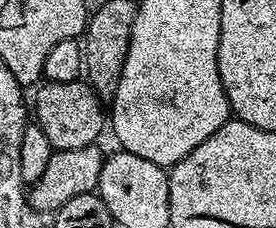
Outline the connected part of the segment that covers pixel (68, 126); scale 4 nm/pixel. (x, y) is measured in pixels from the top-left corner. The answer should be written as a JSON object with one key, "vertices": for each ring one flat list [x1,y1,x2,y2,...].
{"vertices":[[84,79,71,82,51,80,42,83,37,90,37,101,31,104,32,111,33,108,37,111,35,123,47,134,54,150,79,150,100,141,101,131,107,128,107,108,88,82]]}

